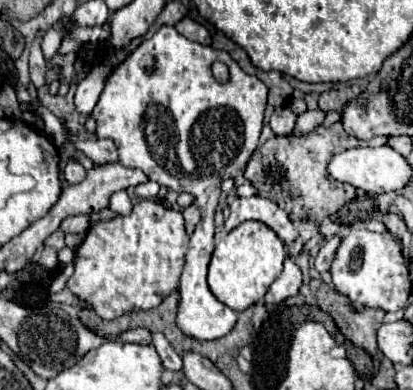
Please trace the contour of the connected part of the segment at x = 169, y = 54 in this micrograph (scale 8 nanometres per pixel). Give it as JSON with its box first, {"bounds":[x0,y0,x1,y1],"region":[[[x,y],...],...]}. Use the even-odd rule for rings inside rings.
{"bounds":[92,26,268,340],"region":[[[162,26],[108,76],[104,92],[100,94],[100,100],[92,112],[92,118],[96,120],[96,136],[114,140],[120,164],[128,168],[140,168],[150,180],[158,182],[160,186],[166,186],[174,192],[190,192],[196,198],[202,220],[196,226],[186,252],[186,264],[178,288],[180,304],[176,314],[176,324],[182,334],[196,340],[222,338],[234,328],[238,320],[238,314],[226,304],[218,302],[218,298],[210,292],[206,284],[206,270],[214,252],[214,210],[222,194],[220,184],[224,178],[234,178],[236,174],[240,174],[250,160],[254,148],[258,146],[266,110],[266,96],[268,88],[256,76],[248,76],[246,72],[242,72],[240,66],[228,56],[228,52],[186,40],[182,34],[176,32],[174,26]],[[216,60],[222,60],[230,70],[230,80],[224,84],[220,84],[212,76],[210,66]]]}

